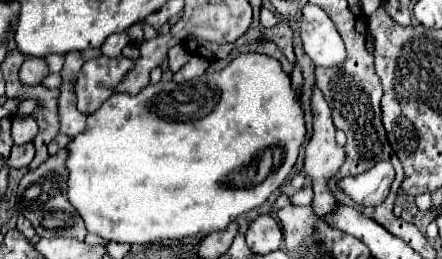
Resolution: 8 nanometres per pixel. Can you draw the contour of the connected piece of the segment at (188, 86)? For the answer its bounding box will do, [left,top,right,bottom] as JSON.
[67,53,307,243]

